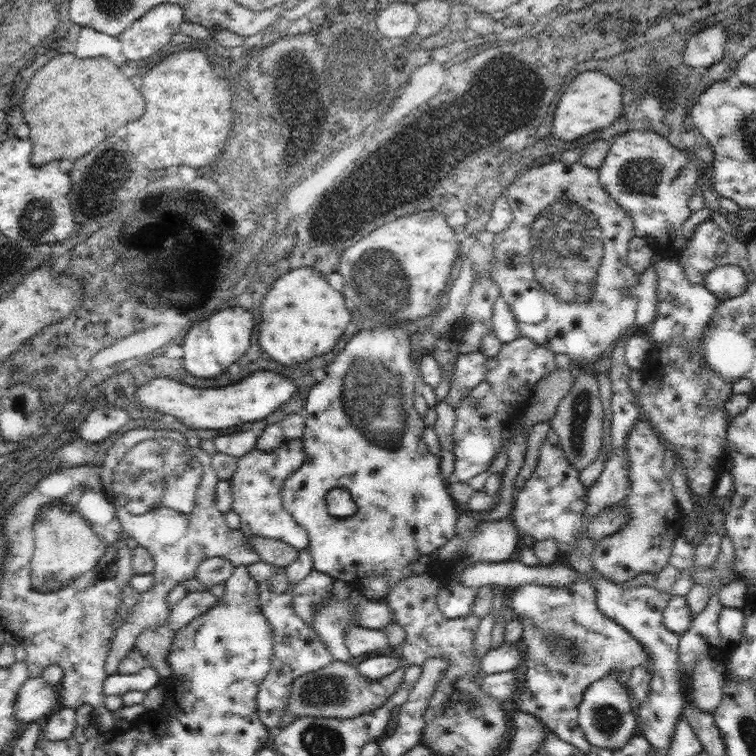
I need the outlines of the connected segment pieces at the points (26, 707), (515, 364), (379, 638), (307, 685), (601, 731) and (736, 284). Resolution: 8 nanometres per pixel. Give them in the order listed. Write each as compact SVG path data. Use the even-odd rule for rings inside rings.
M28 677L18 691L15 717L20 724L46 719L59 708L59 687L48 684L41 677Z
M520 336L512 342L504 343L495 357L487 357L484 380L455 408L453 479L468 482L470 478L488 471L502 448L504 420L508 420L512 412L520 408L520 404L527 404L533 388L541 378L558 367L554 356L555 352Z
M352 625L345 632L345 643L351 656L378 656L388 650L389 642L384 630Z
M332 661L324 668L316 672L310 672L307 675L302 675L290 684L290 693L288 697L288 704L286 712L294 714L295 718L306 716L311 717L325 717L328 718L356 718L356 716L362 716L362 714L370 713L375 709L382 707L387 700L398 690L398 687L402 684L406 666L404 663L392 671L389 675L378 680L372 680L366 678L357 666L350 665L347 662Z
M608 673L600 680L590 684L584 692L578 710L578 724L590 744L614 751L622 748L638 733L635 707L636 705L626 684L621 683L616 673Z
M737 264L713 268L704 277L705 285L718 300L740 296L748 288L746 273Z

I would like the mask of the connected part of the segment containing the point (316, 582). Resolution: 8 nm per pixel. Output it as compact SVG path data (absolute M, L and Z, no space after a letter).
M319 570L312 572L293 588L294 612L308 625L313 624L321 600L326 601L334 589L335 578Z

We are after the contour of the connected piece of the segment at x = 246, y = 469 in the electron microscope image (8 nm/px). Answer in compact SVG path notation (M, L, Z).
M301 438L285 441L276 451L265 452L255 449L238 460L236 471L229 480L233 494L233 510L240 515L240 530L245 536L261 536L281 540L296 550L309 548L306 529L297 524L282 504L282 485L284 481L300 469L304 463L305 452Z

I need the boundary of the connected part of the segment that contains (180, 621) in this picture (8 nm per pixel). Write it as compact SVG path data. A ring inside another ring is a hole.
M208 593L188 594L178 604L171 606L171 613L166 626L177 632L191 620L194 620L196 616L200 616L200 613L205 613L213 604L220 602L220 600L222 598L216 598L216 596Z

